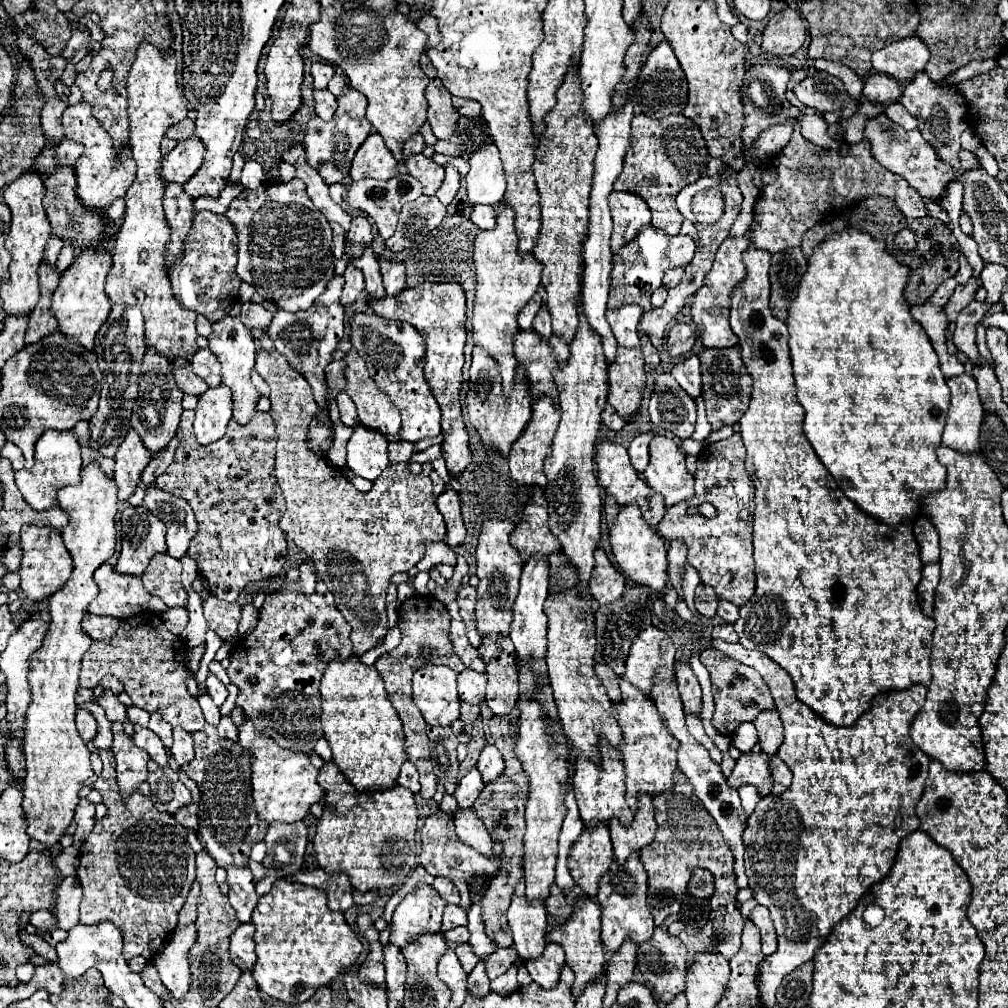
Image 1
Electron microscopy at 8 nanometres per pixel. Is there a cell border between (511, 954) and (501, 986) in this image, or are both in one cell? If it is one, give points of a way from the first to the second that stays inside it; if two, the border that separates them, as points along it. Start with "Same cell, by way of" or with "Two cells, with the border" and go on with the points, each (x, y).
Two cells, with the border (490, 982), (493, 981), (493, 979), (496, 979), (497, 977), (504, 975), (509, 970), (509, 967), (511, 967), (511, 965), (515, 963)

